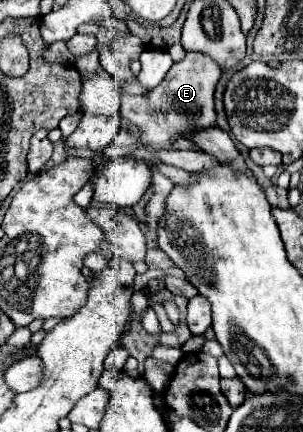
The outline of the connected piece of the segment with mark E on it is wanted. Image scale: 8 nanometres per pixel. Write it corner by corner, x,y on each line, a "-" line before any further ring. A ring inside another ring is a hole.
187,51
185,57
169,69
165,79
149,93
149,97
141,95
121,95
123,99
123,117
141,129
141,143
169,143
179,137
187,137
195,131
215,125
215,109
213,109
213,93
219,81
221,69
219,65
203,53

